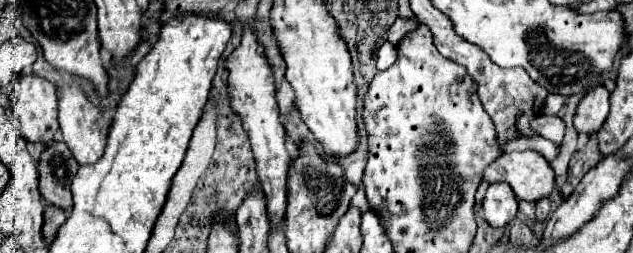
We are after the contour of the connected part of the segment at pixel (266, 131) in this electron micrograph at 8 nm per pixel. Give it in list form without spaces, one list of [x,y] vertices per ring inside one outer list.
[[[243,26],[243,36],[239,48],[225,60],[227,76],[227,94],[231,100],[231,110],[241,118],[241,126],[249,136],[255,162],[257,162],[257,176],[261,188],[267,198],[267,210],[271,212],[271,226],[283,222],[285,206],[287,206],[287,170],[291,166],[291,158],[285,150],[285,128],[279,120],[279,106],[275,98],[275,76],[269,60],[265,54],[257,52],[259,42],[255,36],[253,26]]]

